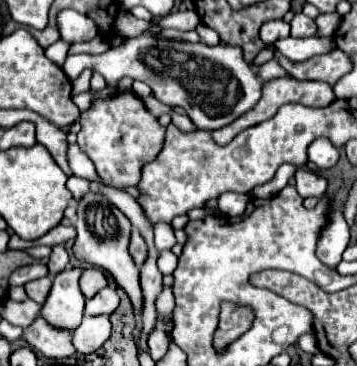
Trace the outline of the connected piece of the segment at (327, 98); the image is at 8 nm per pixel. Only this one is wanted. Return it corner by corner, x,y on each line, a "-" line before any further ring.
277,78
277,80
269,80
265,82
263,86
263,96
261,100
257,102
257,106
253,110
249,110
249,114
243,114
241,118
237,118
237,122
233,122
233,126
223,126
221,130
213,130
211,136
217,144
225,146
229,144
241,130
249,128
249,126
255,126
259,122
265,122
269,118
273,118
277,114
277,110
283,106
283,104
303,104
303,106
309,106
309,108
323,108
323,106
329,106
329,102
335,100
335,94
333,94
333,88
325,82
299,82
295,78

